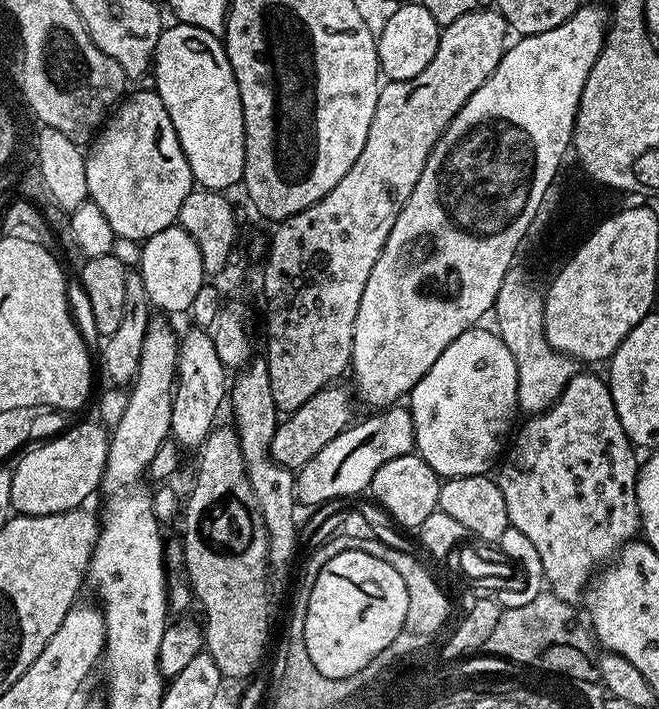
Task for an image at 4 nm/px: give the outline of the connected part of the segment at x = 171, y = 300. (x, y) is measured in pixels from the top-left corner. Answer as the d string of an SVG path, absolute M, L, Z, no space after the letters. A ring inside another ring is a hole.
M179 226L158 230L158 234L143 241L138 271L146 286L149 305L153 309L161 308L164 312L187 313L198 290L206 283L206 273L202 266L202 254L198 254L198 244Z

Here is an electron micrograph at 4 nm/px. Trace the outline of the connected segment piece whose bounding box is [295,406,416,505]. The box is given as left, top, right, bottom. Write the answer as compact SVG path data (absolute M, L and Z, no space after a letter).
M393 406L368 414L361 424L353 423L335 436L310 462L306 462L295 473L296 499L301 505L324 504L339 496L356 496L371 485L374 474L386 462L413 451L415 426L407 407Z

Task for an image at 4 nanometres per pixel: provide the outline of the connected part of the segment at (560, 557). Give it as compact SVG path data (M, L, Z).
M577 371L552 405L525 420L528 421L521 426L498 475L502 498L506 498L508 523L534 542L538 558L542 558L547 591L576 606L597 569L607 565L625 544L635 541L641 531L636 501L637 453L622 430L607 379L599 380L588 372Z

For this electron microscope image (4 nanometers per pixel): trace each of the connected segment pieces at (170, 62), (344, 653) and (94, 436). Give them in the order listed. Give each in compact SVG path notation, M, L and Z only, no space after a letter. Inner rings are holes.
M179 22L173 25L173 28L165 27L158 38L154 57L156 92L166 106L166 114L170 114L170 122L174 122L174 130L186 154L193 181L199 187L209 190L229 190L228 188L234 187L235 184L237 187L244 178L244 115L242 98L238 82L234 78L234 70L230 66L230 58L221 37L212 36L206 30L198 30L198 26Z
M362 550L334 554L317 574L306 610L304 640L318 674L344 679L354 671L363 673L367 663L404 632L407 605L406 585L386 562Z
M93 420L93 422L76 425L68 432L28 451L26 454L21 453L20 460L11 471L11 509L17 515L45 516L46 514L69 512L71 509L81 507L86 502L84 500L92 492L95 493L99 489L108 457L108 437L107 429Z

